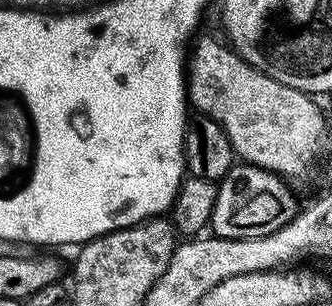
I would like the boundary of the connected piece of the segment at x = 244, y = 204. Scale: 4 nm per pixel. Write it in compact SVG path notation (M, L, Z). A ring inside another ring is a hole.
M239 162L229 170L224 180L218 181L218 185L217 206L213 206L209 225L216 236L230 240L261 238L273 234L273 230L281 230L281 226L295 217L297 205L291 197L292 185L275 172Z

